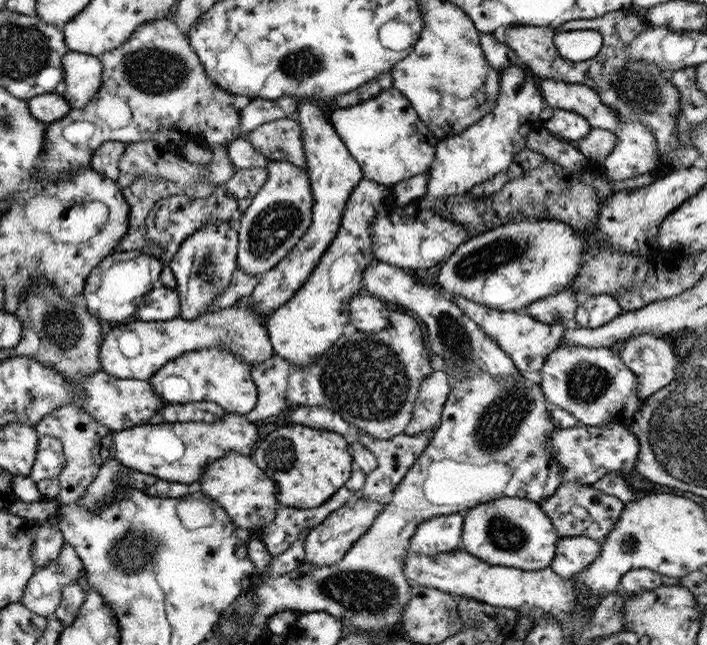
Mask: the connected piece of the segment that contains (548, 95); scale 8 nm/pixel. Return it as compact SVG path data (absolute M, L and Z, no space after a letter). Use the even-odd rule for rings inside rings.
M540 79L536 85L545 106L579 114L588 121L591 129L614 133L619 128L616 112L607 108L593 89L553 79Z

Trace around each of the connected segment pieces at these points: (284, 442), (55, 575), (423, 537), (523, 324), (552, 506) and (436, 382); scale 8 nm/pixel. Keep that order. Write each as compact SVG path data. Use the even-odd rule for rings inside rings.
M285 423L258 440L252 461L271 479L276 488L278 506L312 509L323 504L348 478L353 467L347 452L347 438L327 429L311 428L299 423Z
M63 542L58 557L43 568L34 569L18 600L27 610L50 618L59 604L65 585L83 579L82 562L69 544Z
M462 513L433 515L415 527L408 550L413 554L433 556L460 548Z
M453 295L449 297L451 302L468 318L481 328L481 331L497 343L497 346L509 356L517 370L537 372L542 367L545 357L559 344L563 334L566 332L563 323L553 325L542 324L522 311L493 310L473 303L463 297Z
M560 483L557 490L538 505L549 518L559 538L585 536L595 541L606 537L623 510L623 502L618 498L609 496L591 485L575 483Z
M432 371L419 385L412 415L403 434L417 436L432 430L440 421L440 412L449 395L448 378L443 371Z

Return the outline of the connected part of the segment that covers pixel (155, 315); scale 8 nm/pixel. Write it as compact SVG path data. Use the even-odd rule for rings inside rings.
M162 285L148 291L136 307L137 321L167 321L180 312L178 295Z

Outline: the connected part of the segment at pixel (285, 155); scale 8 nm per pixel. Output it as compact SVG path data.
M294 115L260 124L246 134L245 140L261 152L269 163L285 161L304 168L301 129Z

